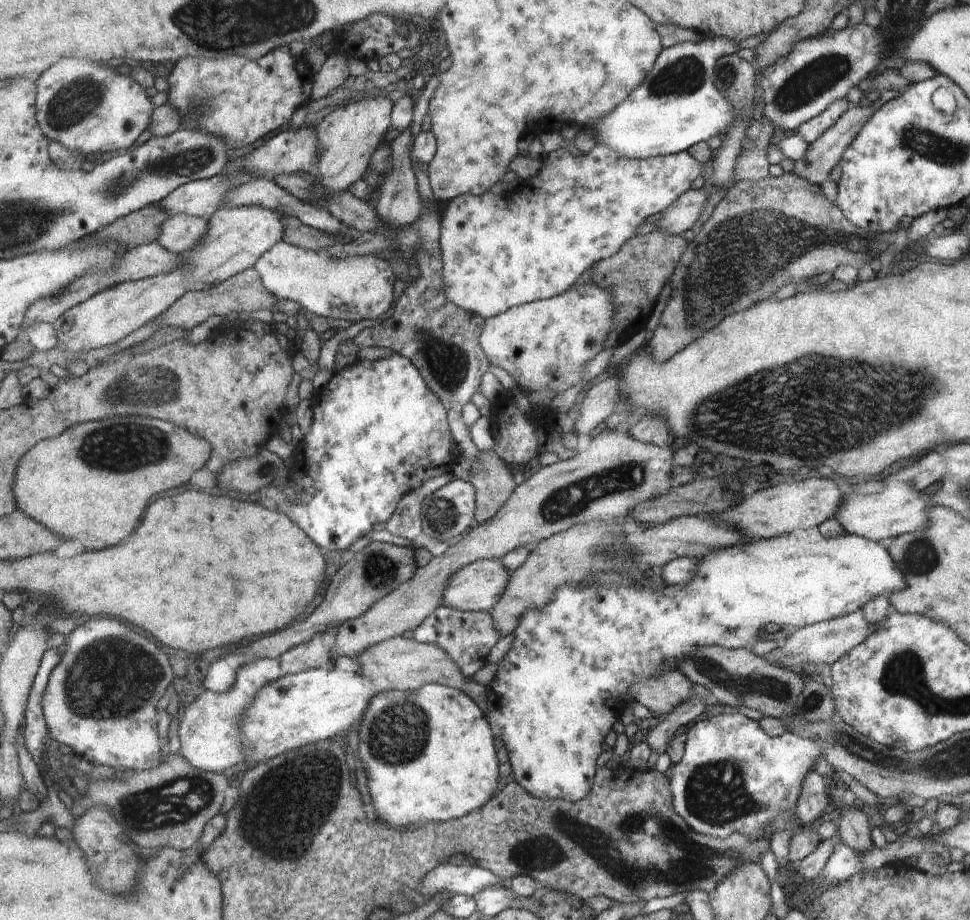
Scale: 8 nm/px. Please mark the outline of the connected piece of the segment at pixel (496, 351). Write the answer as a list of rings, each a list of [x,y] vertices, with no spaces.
[[[589,280],[580,286],[570,287],[558,296],[532,301],[512,307],[502,315],[488,317],[479,343],[488,356],[490,364],[500,366],[510,373],[517,382],[517,387],[522,391],[552,390],[554,394],[562,394],[572,386],[590,384],[590,380],[583,379],[583,369],[596,355],[606,350],[605,343],[613,327],[614,314],[613,294]]]

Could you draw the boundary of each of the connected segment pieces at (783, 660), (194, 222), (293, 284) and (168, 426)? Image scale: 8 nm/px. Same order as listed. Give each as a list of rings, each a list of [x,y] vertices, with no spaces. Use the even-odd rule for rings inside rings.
[[[861,609],[852,611],[847,615],[811,625],[804,625],[786,640],[778,643],[778,647],[766,653],[763,657],[766,662],[793,670],[800,669],[804,663],[816,663],[817,665],[831,665],[845,654],[848,654],[857,644],[862,644],[880,624],[868,622]]]
[[[179,214],[168,218],[162,225],[160,244],[173,253],[182,255],[197,247],[208,234],[210,228],[206,217]]]
[[[282,239],[260,256],[254,270],[260,275],[262,284],[278,299],[294,300],[308,313],[334,318],[342,325],[382,318],[395,305],[392,302],[397,276],[382,254],[336,259],[315,250],[295,247]]]
[[[128,415],[83,422],[63,432],[60,436],[55,436],[52,440],[39,442],[27,455],[24,455],[20,461],[15,480],[17,504],[20,509],[28,513],[28,516],[56,531],[65,540],[80,540],[85,548],[92,548],[92,550],[106,548],[106,546],[118,546],[120,542],[124,542],[126,538],[130,538],[136,532],[136,528],[140,526],[140,522],[144,518],[144,508],[148,508],[148,504],[154,496],[162,494],[162,490],[172,490],[182,484],[188,484],[196,472],[200,472],[204,466],[207,466],[213,455],[213,444],[209,440],[196,435],[192,436],[192,432],[188,432],[186,428],[172,424],[172,422],[164,422],[164,419],[145,417],[144,415]]]

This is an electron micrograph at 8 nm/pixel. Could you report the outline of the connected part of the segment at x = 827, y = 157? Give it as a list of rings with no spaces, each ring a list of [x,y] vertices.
[[[864,102],[858,106],[850,106],[820,138],[817,138],[808,145],[804,158],[795,161],[792,172],[796,173],[796,176],[821,186],[823,182],[830,179],[829,174],[831,170],[841,161],[842,155],[846,152],[850,144],[852,144],[858,131],[872,118],[876,110],[878,110],[878,108],[874,108],[872,103]]]

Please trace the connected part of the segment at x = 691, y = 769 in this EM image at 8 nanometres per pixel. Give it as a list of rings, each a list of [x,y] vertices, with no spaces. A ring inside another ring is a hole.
[[[741,713],[720,714],[712,716],[712,718],[708,717],[708,719],[702,720],[699,723],[697,722],[695,726],[689,730],[682,760],[677,762],[674,766],[674,770],[672,770],[670,787],[672,788],[672,796],[674,796],[674,809],[685,821],[687,821],[690,828],[695,829],[697,833],[703,835],[722,838],[739,832],[748,835],[749,838],[754,838],[754,836],[760,834],[760,829],[761,832],[764,833],[769,825],[770,834],[772,834],[772,821],[782,813],[790,811],[798,806],[801,788],[804,786],[805,779],[812,770],[815,770],[814,764],[816,764],[816,760],[822,756],[821,746],[816,739],[803,737],[790,731],[783,732],[778,737],[770,737],[760,726],[758,726],[758,722],[754,722],[754,719],[748,718]]]

